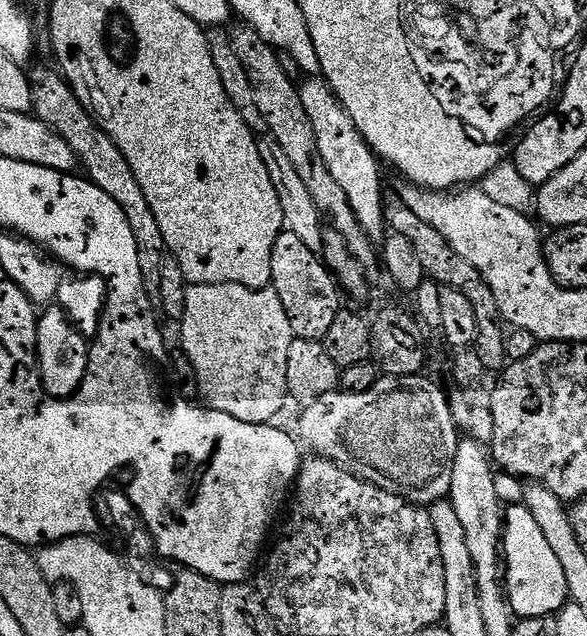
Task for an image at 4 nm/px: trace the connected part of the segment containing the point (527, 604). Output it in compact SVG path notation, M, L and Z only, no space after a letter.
M516 502L511 509L507 508L505 515L502 517L501 556L505 561L505 591L507 603L511 612L516 617L528 620L529 618L541 618L542 616L555 616L562 610L564 604L568 603L569 597L567 594L567 583L565 582L565 569L561 567L561 561L558 560L557 553L549 546L548 540L545 539L545 534L541 534L541 526L537 526L537 518L533 518L533 514L529 511L526 504L522 502Z

